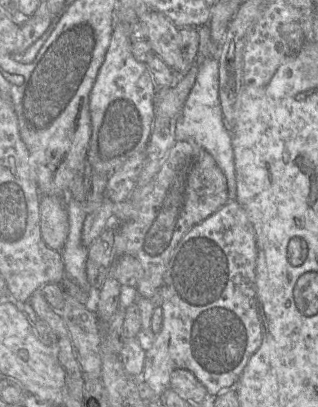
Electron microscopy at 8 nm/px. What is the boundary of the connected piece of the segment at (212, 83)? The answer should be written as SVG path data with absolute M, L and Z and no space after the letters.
M207 25L198 28L199 42L197 63L199 71L191 91L184 103L179 120L177 121L177 135L179 140L192 140L210 153L223 171L228 188L228 201L236 199L236 168L232 145L232 136L227 130L219 101L218 76L219 65L214 55L214 45L210 38Z

